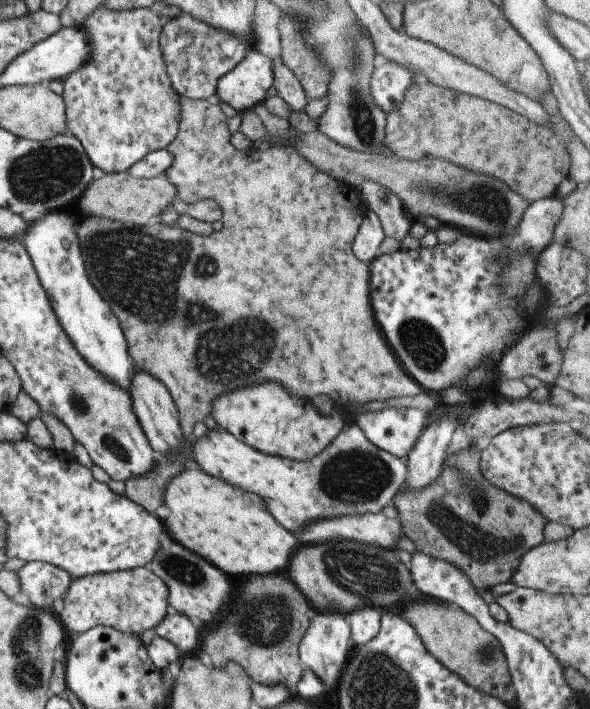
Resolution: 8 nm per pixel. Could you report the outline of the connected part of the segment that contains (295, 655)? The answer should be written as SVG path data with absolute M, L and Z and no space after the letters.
M284 574L250 576L219 622L201 631L200 648L212 658L214 667L236 661L256 682L268 686L284 683L294 690L304 671L299 644L315 613L304 593Z

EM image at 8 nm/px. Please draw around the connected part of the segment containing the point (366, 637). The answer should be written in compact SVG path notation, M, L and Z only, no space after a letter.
M367 606L361 609L354 609L346 616L351 630L351 640L354 647L367 643L375 637L381 627L382 609Z

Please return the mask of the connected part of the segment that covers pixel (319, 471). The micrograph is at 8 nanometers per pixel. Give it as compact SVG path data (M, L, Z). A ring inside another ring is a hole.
M357 423L344 425L338 436L309 461L264 454L222 428L210 429L206 436L196 439L191 452L196 467L263 498L276 522L292 534L310 521L326 517L380 513L404 486L408 470L406 459L372 444Z

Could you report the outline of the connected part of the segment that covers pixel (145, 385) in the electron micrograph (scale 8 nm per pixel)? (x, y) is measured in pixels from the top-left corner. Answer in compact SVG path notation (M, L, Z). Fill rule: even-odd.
M137 367L136 370L131 380L129 395L131 396L132 408L134 409L134 414L138 417L140 428L144 431L148 442L156 452L168 455L175 454L181 459L182 452L174 450L182 446L184 436L182 436L180 428L179 412L169 394L169 390L160 379L153 377L149 372L140 370Z

